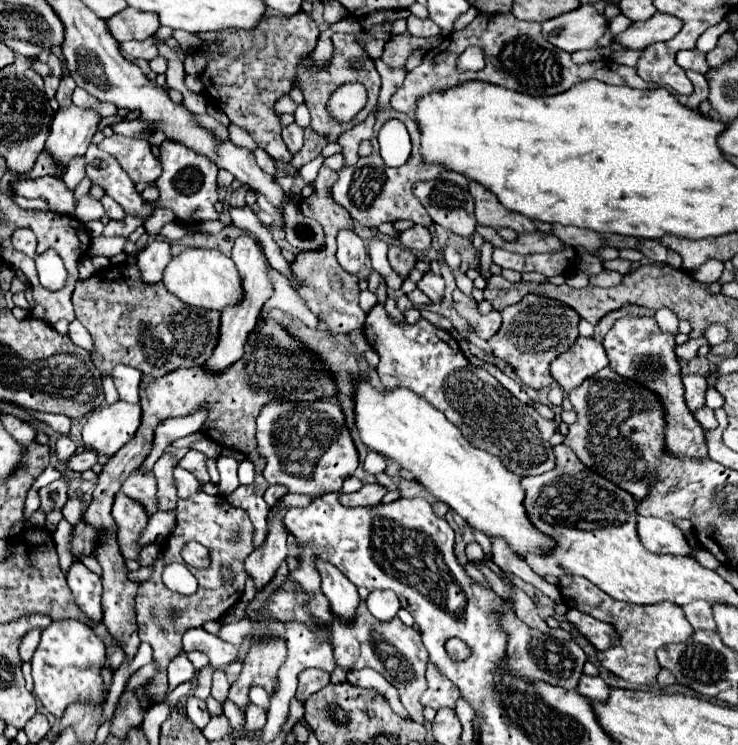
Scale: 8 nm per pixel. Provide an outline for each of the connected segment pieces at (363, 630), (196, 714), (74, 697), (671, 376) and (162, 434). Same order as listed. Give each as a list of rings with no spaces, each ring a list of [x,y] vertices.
[[[360,602],[358,616],[352,624],[340,624],[334,620],[330,626],[330,638],[332,648],[336,656],[336,664],[344,668],[372,668],[380,672],[388,682],[392,682],[400,692],[400,702],[408,710],[414,722],[423,724],[423,706],[420,703],[420,695],[427,688],[426,669],[428,664],[428,652],[424,650],[422,636],[418,630],[404,626],[400,618],[392,618],[390,622],[376,620],[368,610],[366,602]]]
[[[190,696],[188,702],[186,702],[186,716],[198,726],[198,728],[204,728],[208,722],[210,722],[210,712],[206,708],[206,702],[200,700],[200,698],[194,698]]]
[[[54,620],[42,630],[42,640],[32,656],[34,696],[56,718],[62,718],[64,710],[72,702],[92,700],[92,704],[104,704],[104,684],[100,684],[100,668],[104,668],[106,648],[104,642],[92,632],[92,628],[78,620]]]
[[[622,318],[618,320],[610,332],[604,338],[604,348],[610,360],[610,368],[650,392],[656,392],[660,396],[660,402],[664,404],[664,414],[666,414],[666,446],[680,456],[696,456],[696,458],[706,458],[706,444],[704,444],[704,432],[700,422],[694,418],[694,414],[688,410],[684,404],[684,386],[682,386],[682,374],[680,374],[680,364],[676,358],[676,342],[672,334],[664,334],[654,318]]]
[[[200,410],[192,416],[186,416],[186,418],[168,418],[164,420],[158,428],[156,428],[156,438],[154,438],[154,450],[150,452],[150,456],[144,460],[142,468],[144,470],[152,470],[154,462],[160,458],[162,450],[166,450],[170,446],[172,440],[176,438],[182,438],[182,436],[188,436],[188,434],[194,434],[194,432],[200,432],[202,430],[202,424],[204,424],[204,418],[206,418],[206,412]]]

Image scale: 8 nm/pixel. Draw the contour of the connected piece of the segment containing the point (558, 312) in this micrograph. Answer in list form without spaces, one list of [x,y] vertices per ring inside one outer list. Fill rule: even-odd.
[[[528,294],[518,304],[504,308],[500,330],[488,340],[494,356],[506,360],[518,374],[518,378],[530,388],[546,388],[554,380],[550,376],[550,362],[566,352],[578,338],[578,320],[580,316],[552,298]]]

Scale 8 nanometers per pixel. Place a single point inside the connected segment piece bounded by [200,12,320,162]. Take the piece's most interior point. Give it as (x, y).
(252, 69)

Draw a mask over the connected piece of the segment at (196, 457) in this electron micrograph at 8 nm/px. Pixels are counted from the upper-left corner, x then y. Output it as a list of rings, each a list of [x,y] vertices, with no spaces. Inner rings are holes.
[[[186,452],[186,456],[180,460],[180,466],[190,470],[200,484],[208,484],[210,482],[210,476],[208,476],[208,470],[206,470],[206,456],[200,454],[200,452]]]

